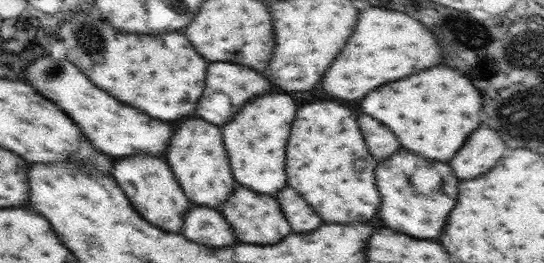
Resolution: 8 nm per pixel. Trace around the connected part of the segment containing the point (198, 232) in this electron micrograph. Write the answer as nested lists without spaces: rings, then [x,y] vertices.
[[[192,205],[184,219],[182,233],[190,241],[210,247],[228,247],[236,241],[230,223],[216,209],[210,207]]]

